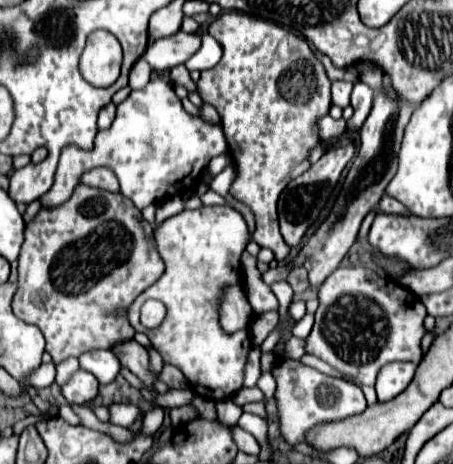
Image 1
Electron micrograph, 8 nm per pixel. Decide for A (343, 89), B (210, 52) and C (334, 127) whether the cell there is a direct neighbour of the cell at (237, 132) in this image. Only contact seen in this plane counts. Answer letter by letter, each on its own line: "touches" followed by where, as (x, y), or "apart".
A: touches (330, 93)
B: touches (221, 51)
C: touches (319, 128)

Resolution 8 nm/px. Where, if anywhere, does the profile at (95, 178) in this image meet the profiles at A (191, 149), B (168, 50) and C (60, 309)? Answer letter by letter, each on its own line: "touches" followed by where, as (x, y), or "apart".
A: touches (106, 168)
B: apart
C: touches (99, 188)

